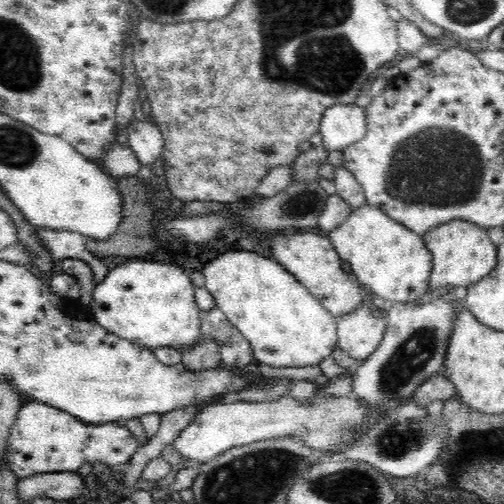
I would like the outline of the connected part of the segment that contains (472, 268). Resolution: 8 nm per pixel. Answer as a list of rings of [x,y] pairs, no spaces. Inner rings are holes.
[[[462,219],[450,220],[446,224],[440,224],[426,231],[422,237],[426,248],[433,256],[428,292],[440,295],[445,287],[465,286],[468,288],[496,268],[498,247],[490,241],[487,228],[482,228],[476,223]]]

